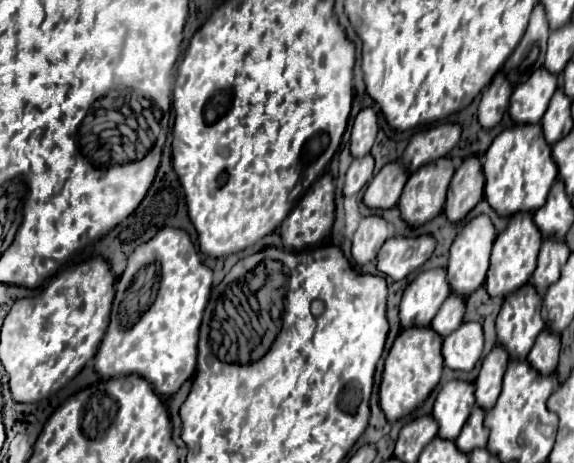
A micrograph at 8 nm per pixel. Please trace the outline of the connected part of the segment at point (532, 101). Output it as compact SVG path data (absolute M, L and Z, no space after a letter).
M537 68L527 82L513 88L509 100L509 114L517 124L537 124L541 122L547 102L551 100L553 92L557 90L557 76Z

